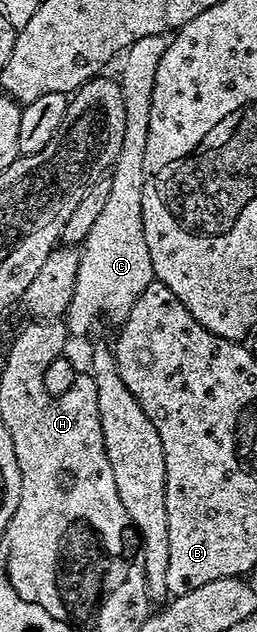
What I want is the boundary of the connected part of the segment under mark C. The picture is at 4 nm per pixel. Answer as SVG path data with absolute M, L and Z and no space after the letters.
M146 34L125 48L119 61L118 79L122 106L126 108L126 130L122 133L122 150L118 150L110 169L110 196L106 198L106 206L102 206L98 220L79 249L78 274L66 313L68 331L73 337L86 335L99 316L127 316L138 294L142 294L154 278L142 222L142 182L154 74L158 72L158 62L167 50L168 42L167 35Z

